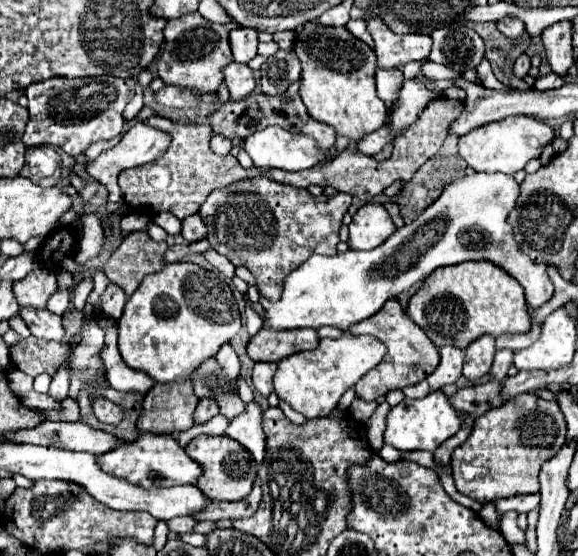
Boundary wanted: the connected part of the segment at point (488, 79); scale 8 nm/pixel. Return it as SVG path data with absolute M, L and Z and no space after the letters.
M484 59L482 63L480 63L480 67L476 69L477 76L480 77L483 86L492 90L497 91L516 91L516 89L512 89L510 87L506 87L502 85L493 74L490 63Z

